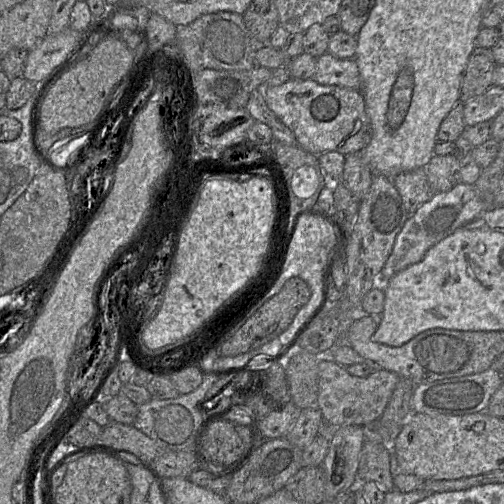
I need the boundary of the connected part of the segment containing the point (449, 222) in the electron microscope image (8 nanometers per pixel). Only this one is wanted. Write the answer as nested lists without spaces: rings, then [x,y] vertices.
[[[459,182],[451,190],[435,193],[410,215],[396,237],[392,252],[380,273],[380,281],[387,281],[408,266],[420,262],[426,252],[464,224],[485,211],[484,203],[474,184]]]

